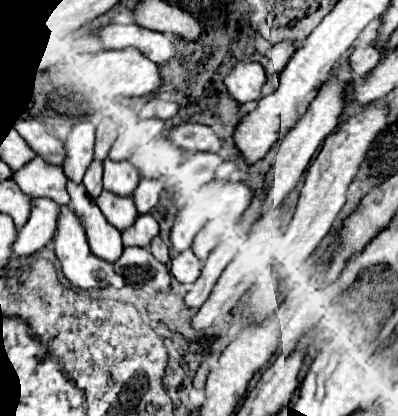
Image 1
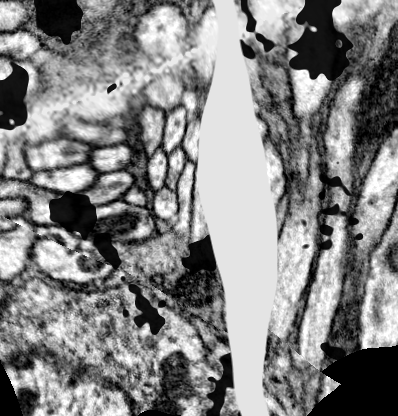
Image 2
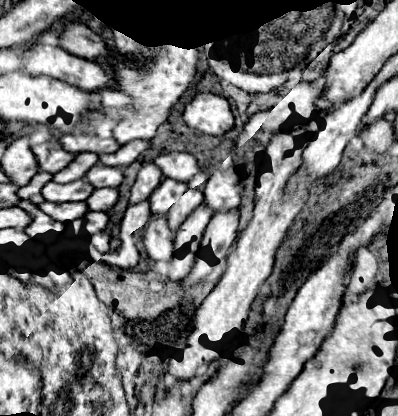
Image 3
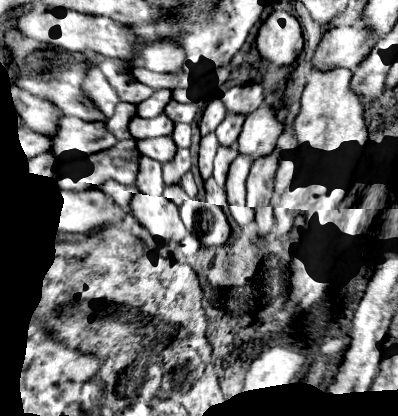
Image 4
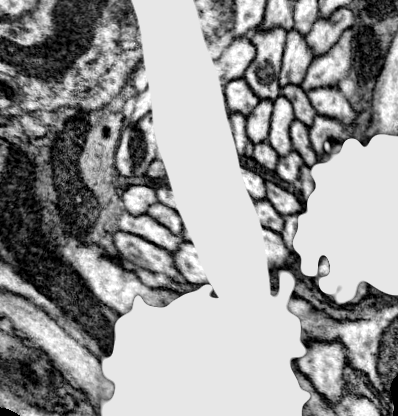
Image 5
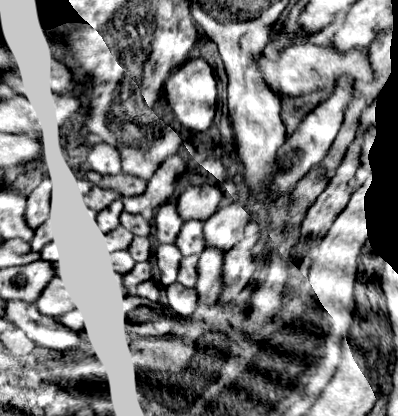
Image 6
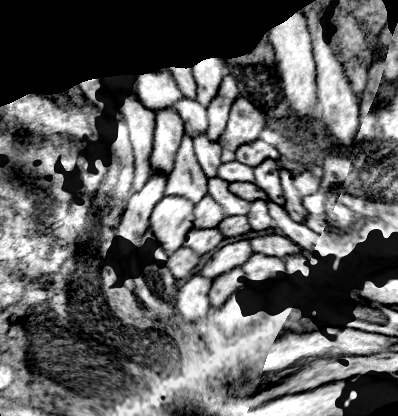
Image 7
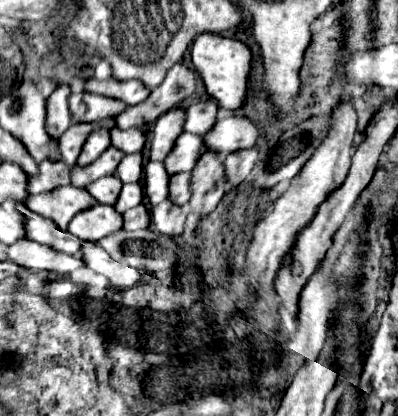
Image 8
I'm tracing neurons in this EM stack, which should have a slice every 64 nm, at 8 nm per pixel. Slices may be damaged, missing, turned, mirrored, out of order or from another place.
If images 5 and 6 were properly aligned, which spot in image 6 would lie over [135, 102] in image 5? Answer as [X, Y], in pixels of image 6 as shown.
[51, 343]

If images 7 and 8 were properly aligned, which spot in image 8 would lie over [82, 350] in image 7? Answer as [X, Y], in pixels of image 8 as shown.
[221, 362]

